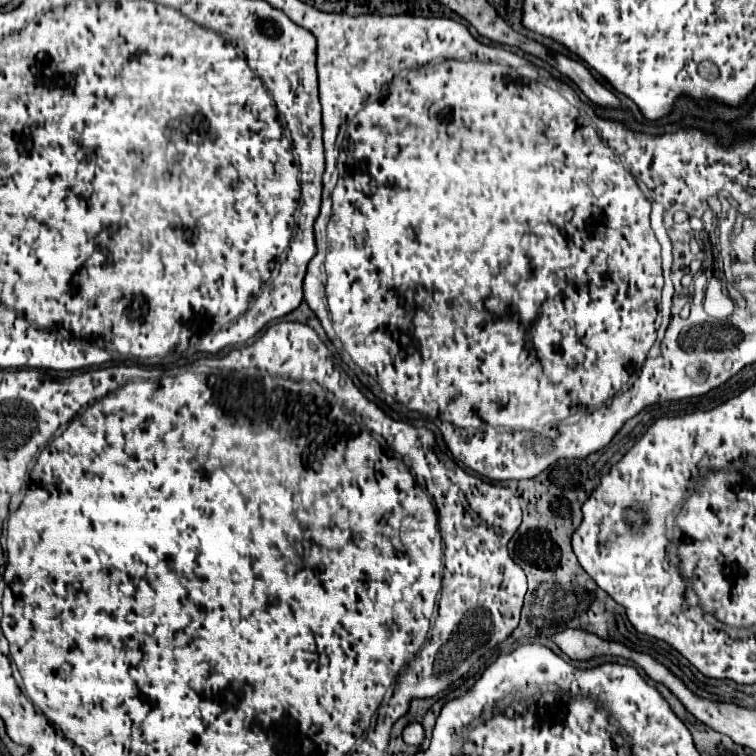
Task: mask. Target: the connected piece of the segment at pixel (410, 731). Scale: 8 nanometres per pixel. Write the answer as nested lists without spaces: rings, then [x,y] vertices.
[[[418,722],[406,724],[406,728],[404,728],[404,732],[402,732],[402,738],[404,738],[406,744],[420,746],[420,742],[424,740],[424,728],[422,728],[422,724],[418,724]]]

